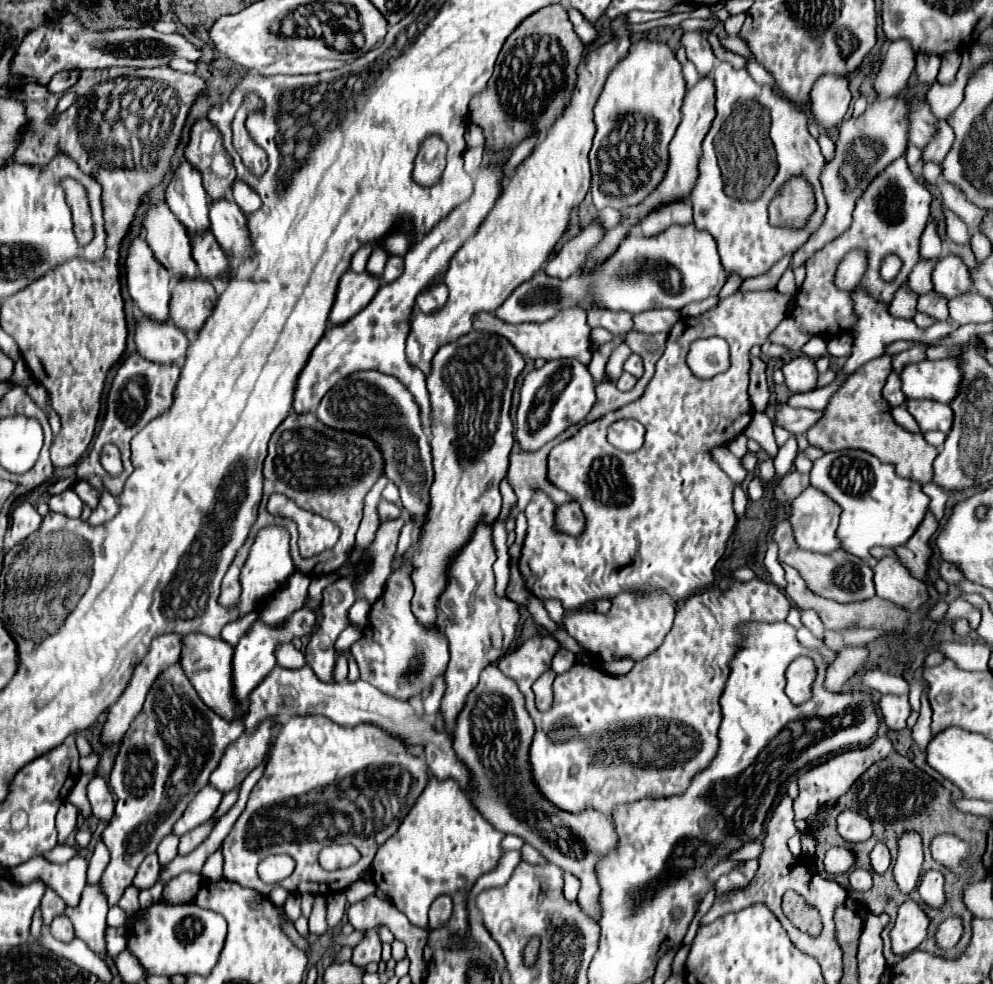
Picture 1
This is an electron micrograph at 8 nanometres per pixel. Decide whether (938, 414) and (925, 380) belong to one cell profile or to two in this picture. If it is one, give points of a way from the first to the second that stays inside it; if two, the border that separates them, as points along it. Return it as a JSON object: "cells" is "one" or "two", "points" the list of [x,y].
{"cells":"two","points":[[907,399],[937,401],[951,406]]}

